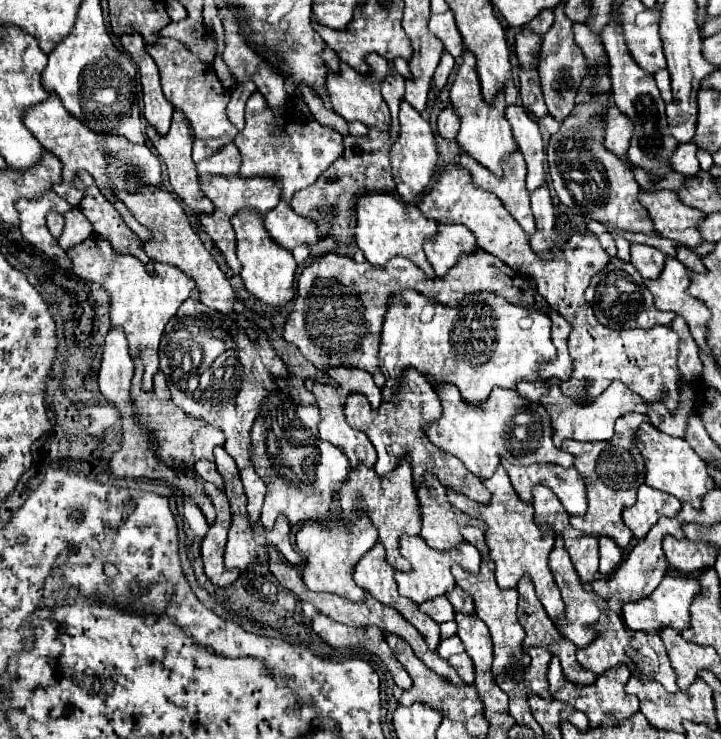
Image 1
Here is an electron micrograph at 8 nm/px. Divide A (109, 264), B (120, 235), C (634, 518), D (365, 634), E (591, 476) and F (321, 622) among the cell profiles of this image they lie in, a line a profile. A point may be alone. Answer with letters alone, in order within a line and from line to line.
A
B
C
D F
E

